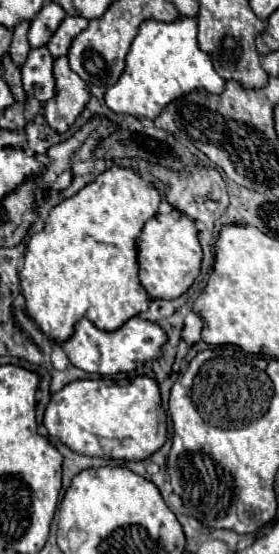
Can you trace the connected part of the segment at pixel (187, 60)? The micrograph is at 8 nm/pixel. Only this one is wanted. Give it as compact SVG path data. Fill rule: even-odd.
M177 17L171 23L147 19L139 25L119 81L105 91L105 103L115 113L155 119L169 101L193 89L207 89L209 93L225 89L225 79L215 73L211 57L197 45L197 21L193 17Z

